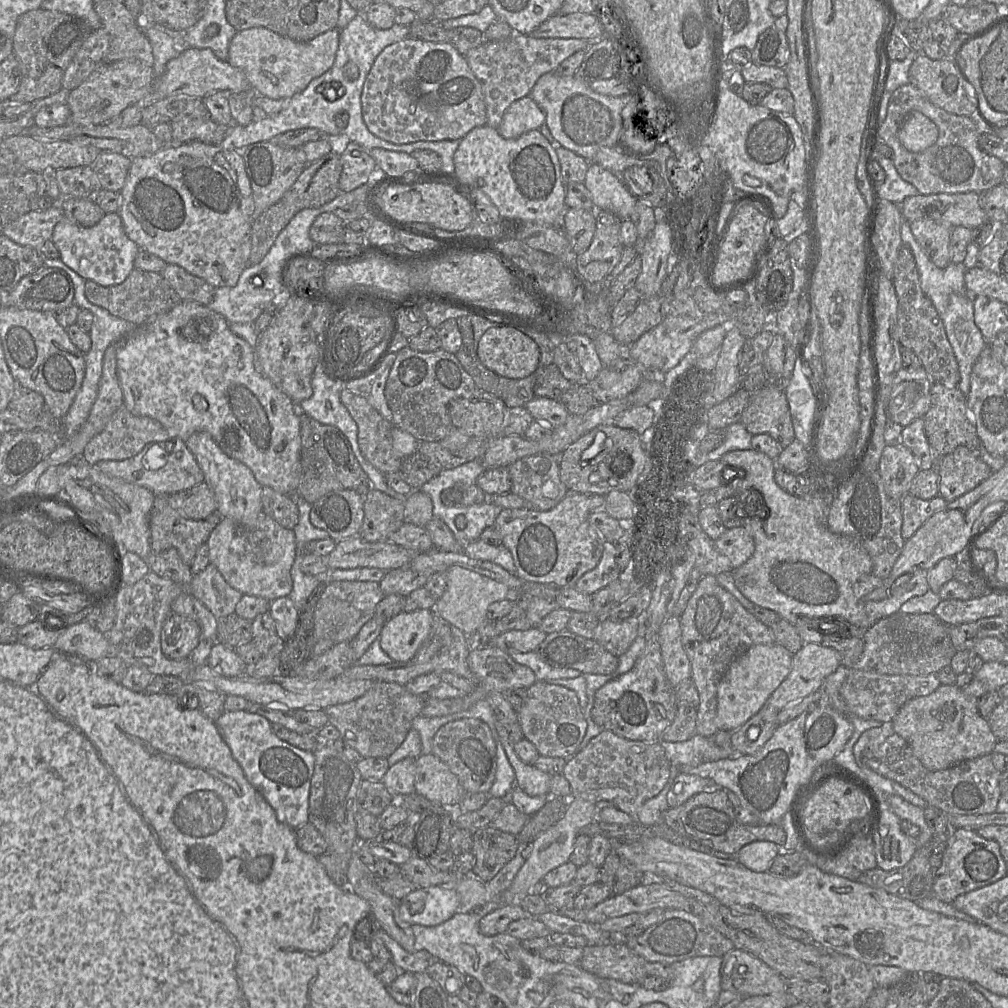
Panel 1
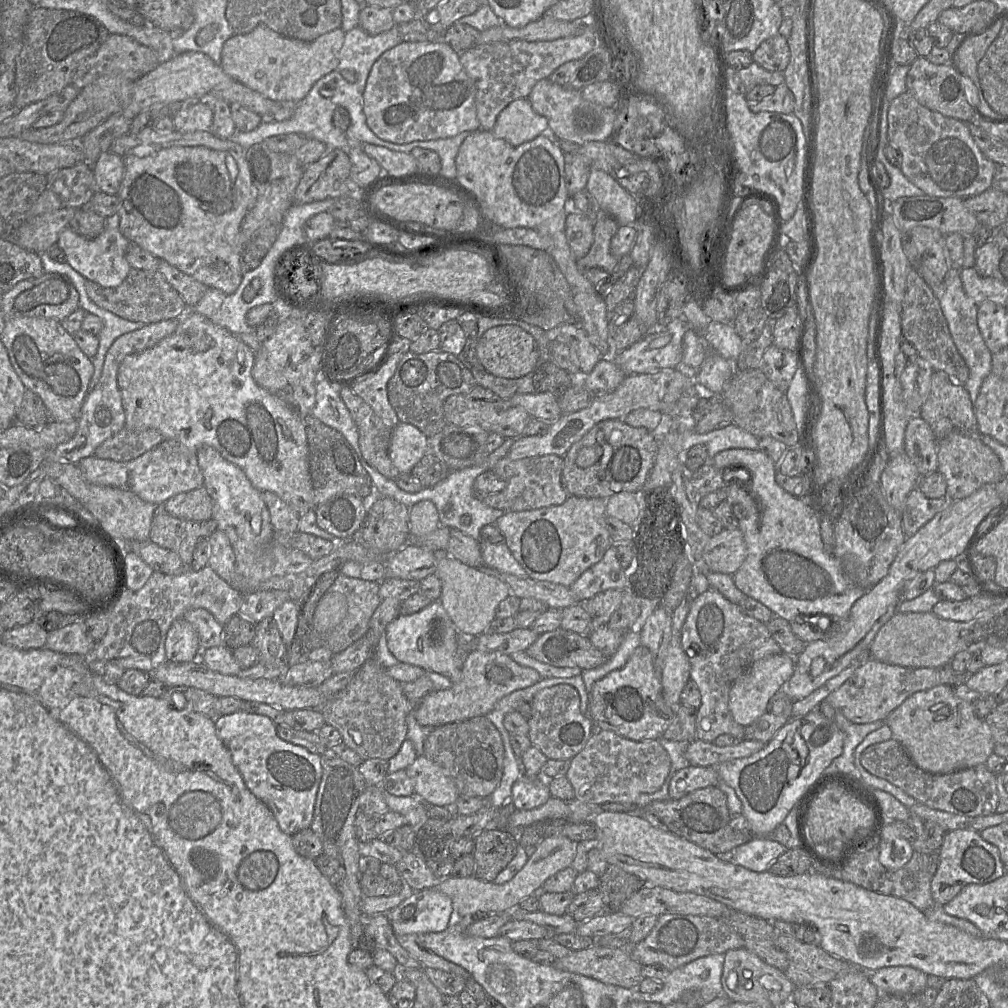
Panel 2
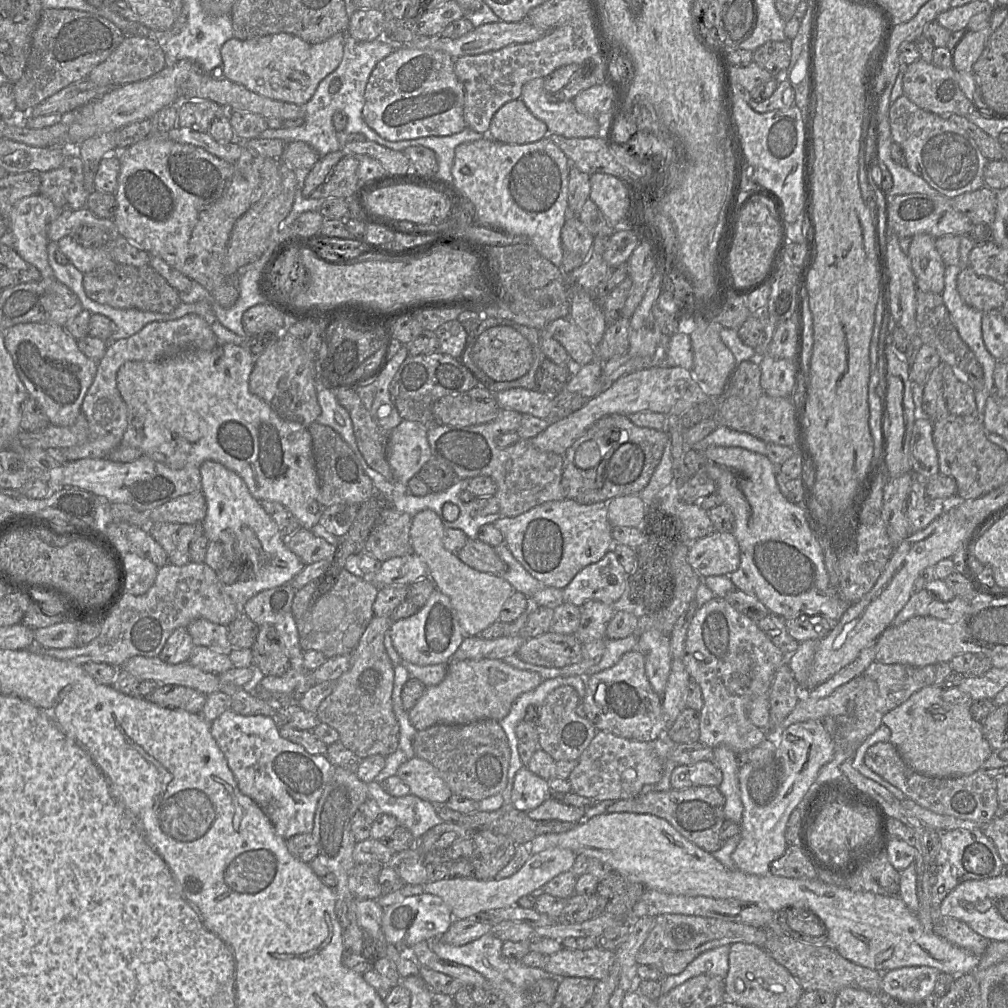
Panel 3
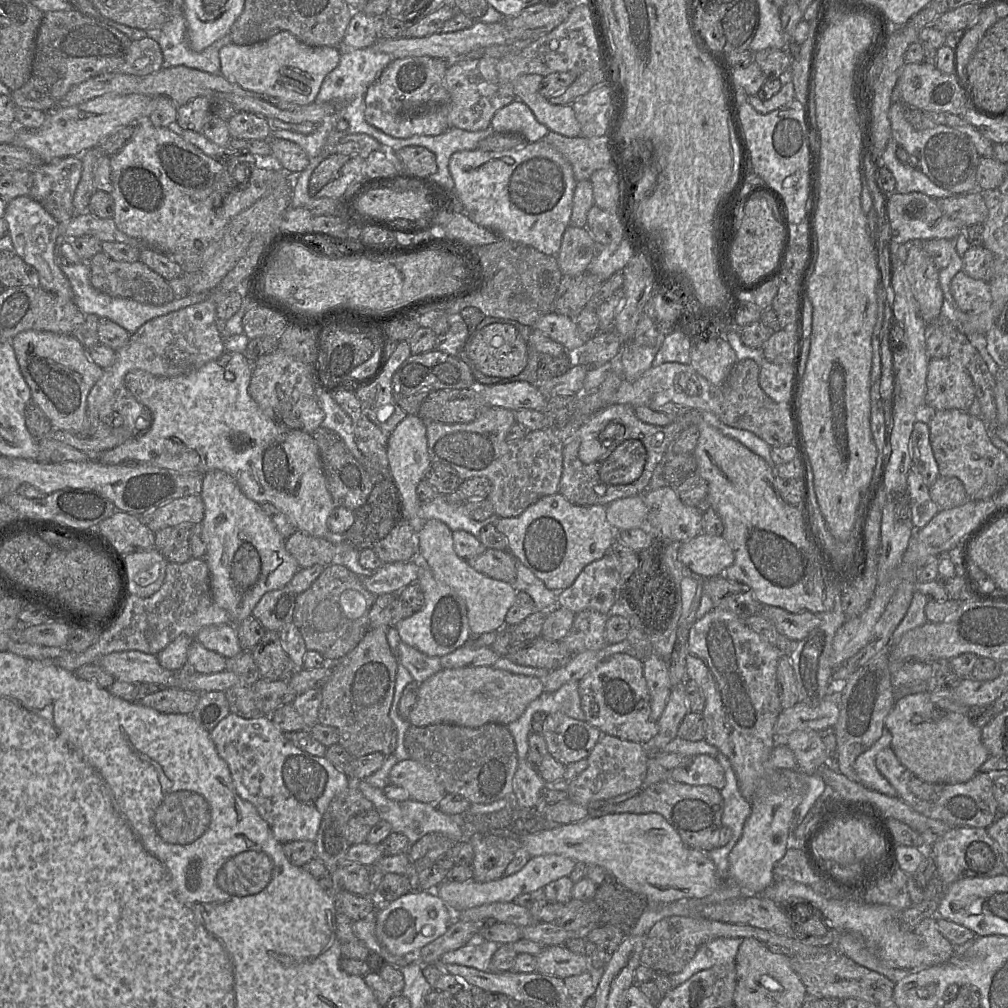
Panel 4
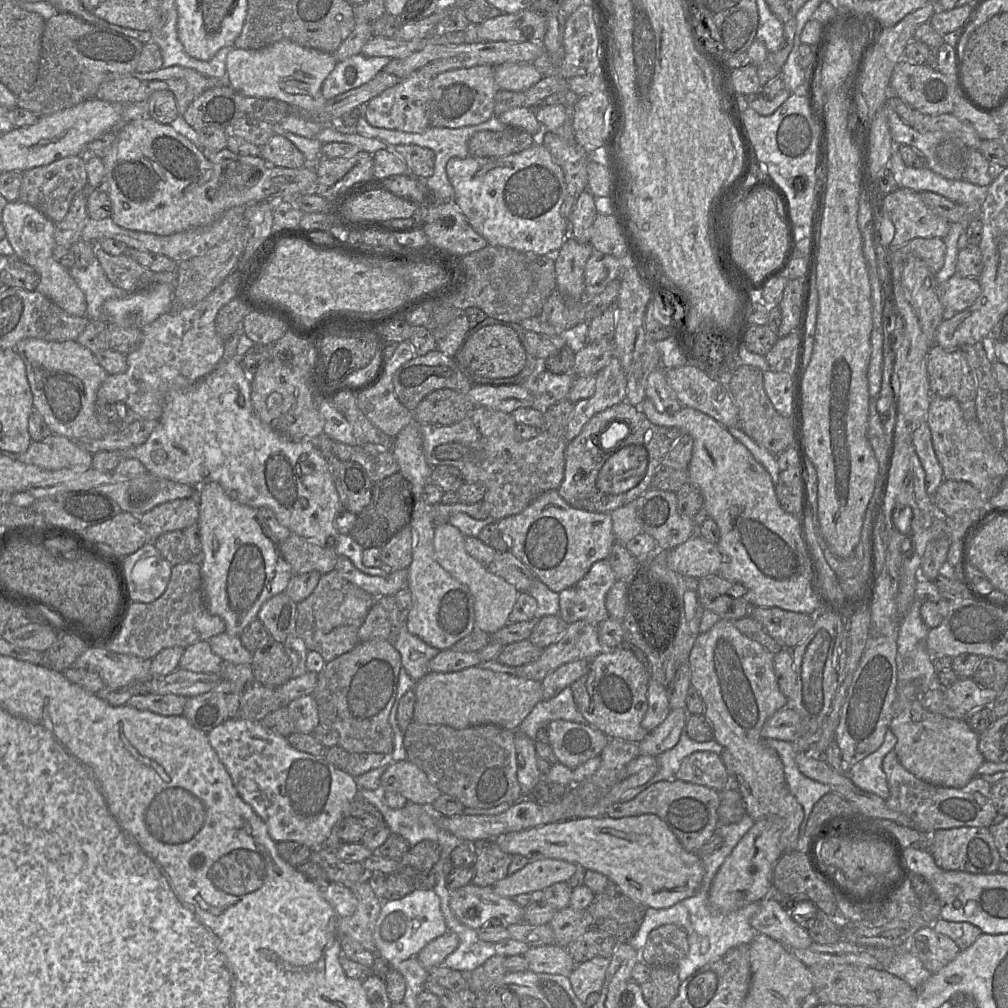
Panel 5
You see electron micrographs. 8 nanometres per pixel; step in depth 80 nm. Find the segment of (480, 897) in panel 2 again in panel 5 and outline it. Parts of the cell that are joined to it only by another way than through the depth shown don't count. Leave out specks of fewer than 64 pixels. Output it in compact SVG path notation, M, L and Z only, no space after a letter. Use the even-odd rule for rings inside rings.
M533 860L512 875L497 881L491 888L495 894L512 899L519 894L543 891L558 882L568 882L576 869L576 864L564 860Z

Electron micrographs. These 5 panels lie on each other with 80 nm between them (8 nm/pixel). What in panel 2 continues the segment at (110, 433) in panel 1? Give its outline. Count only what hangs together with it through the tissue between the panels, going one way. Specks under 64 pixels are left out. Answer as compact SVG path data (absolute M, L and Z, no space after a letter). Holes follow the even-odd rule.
M124 427L98 446L93 456L100 459L127 462L136 459L164 440L165 438L158 430L131 431Z

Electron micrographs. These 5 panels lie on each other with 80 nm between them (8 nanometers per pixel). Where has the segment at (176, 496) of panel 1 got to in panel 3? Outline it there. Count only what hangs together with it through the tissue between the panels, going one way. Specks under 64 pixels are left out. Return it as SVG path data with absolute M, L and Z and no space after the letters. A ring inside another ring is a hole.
M202 491L189 493L160 505L150 515L150 522L201 524L207 514Z

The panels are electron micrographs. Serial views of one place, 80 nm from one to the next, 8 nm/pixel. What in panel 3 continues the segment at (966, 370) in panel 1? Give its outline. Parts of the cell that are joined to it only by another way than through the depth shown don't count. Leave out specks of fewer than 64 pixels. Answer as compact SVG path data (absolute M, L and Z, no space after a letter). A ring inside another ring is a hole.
M960 262L957 265L946 266L941 296L961 339L973 352L983 369L983 387L974 389L978 417L981 418L986 399L994 392L993 373L997 360L989 353L983 341L982 316L984 312L967 305L958 293L957 276L961 270Z

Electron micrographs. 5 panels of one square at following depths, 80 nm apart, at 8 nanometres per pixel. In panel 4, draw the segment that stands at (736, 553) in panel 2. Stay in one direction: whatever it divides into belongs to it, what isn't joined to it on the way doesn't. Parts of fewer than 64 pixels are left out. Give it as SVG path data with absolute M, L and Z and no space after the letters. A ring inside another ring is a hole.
M701 533L682 543L678 559L694 573L704 579L723 575L734 563L734 553L723 536Z

